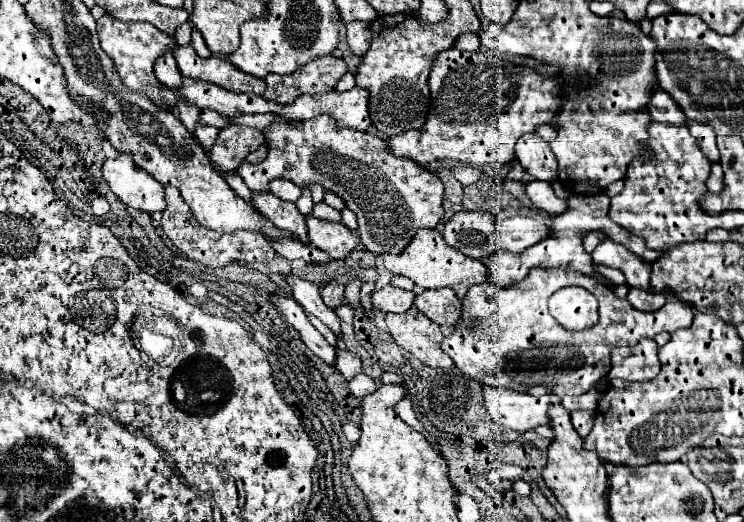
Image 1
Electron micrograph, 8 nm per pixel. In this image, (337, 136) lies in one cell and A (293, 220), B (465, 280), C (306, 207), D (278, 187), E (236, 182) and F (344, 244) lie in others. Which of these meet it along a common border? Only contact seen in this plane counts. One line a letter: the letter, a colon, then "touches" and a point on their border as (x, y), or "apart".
A: touches (260, 192)
B: touches (408, 243)
C: touches (310, 192)
D: touches (287, 179)
E: touches (244, 182)
F: touches (352, 231)

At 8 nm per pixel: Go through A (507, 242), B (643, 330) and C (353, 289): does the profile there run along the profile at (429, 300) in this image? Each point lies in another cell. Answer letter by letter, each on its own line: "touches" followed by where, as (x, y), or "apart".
A: apart
B: touches (461, 310)
C: apart

